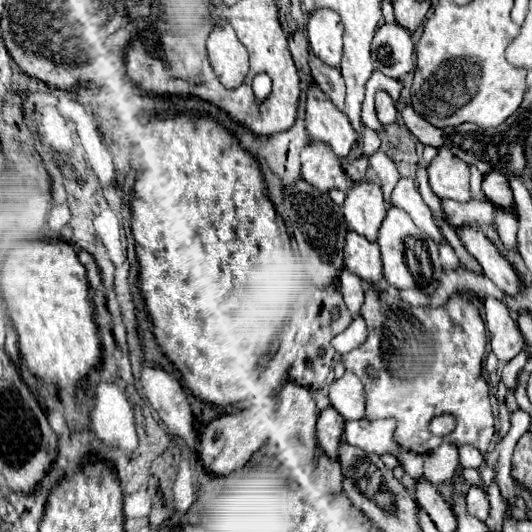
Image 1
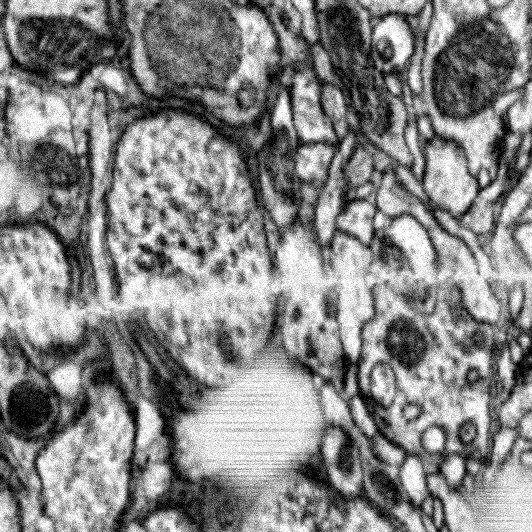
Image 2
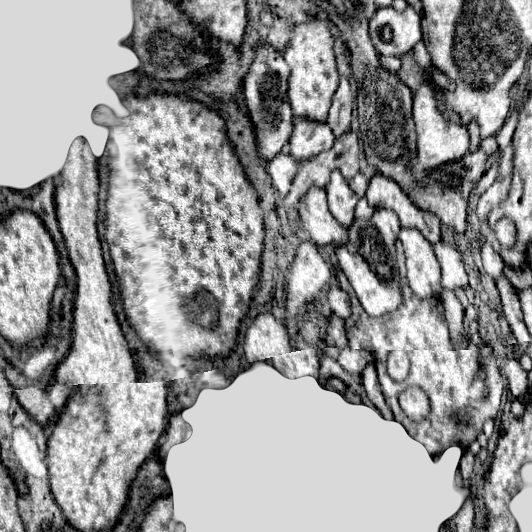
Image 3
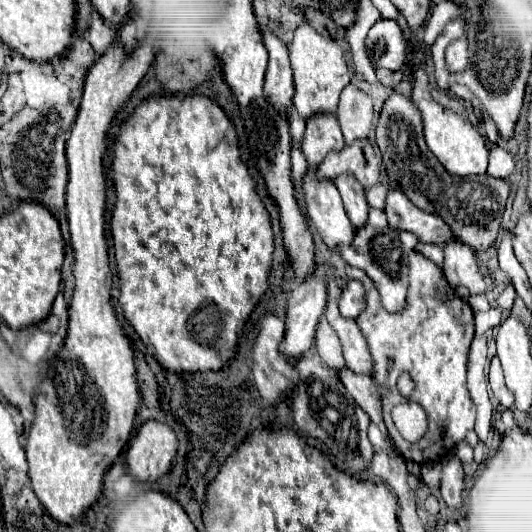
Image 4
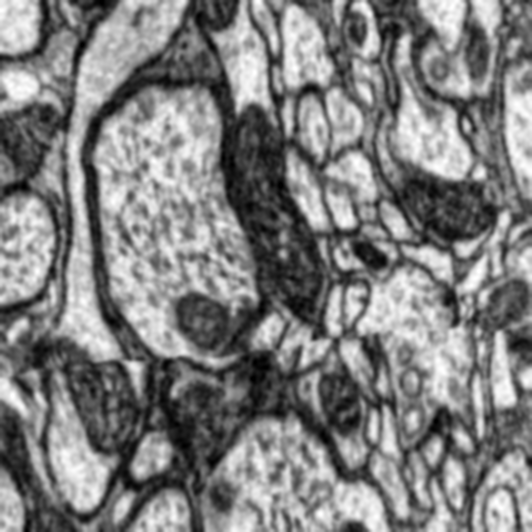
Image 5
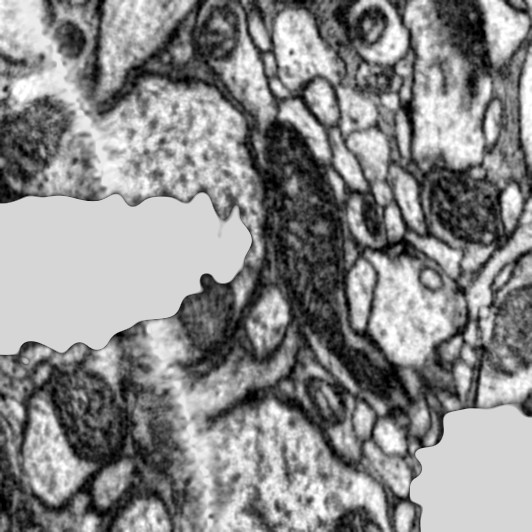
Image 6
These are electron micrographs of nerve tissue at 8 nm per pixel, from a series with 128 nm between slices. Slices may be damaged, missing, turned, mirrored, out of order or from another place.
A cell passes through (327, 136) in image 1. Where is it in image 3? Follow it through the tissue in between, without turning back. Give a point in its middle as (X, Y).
(314, 80)

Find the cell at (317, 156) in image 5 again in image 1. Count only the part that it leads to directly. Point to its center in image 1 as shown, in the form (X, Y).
(324, 171)

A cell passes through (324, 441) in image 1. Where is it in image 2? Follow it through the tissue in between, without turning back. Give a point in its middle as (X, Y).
(362, 418)

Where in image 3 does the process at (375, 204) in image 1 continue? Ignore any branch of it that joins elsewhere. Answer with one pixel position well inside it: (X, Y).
(341, 203)

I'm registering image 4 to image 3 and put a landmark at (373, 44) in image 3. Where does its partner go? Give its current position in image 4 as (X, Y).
(377, 56)

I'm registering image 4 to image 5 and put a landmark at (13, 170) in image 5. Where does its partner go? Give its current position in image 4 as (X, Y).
(17, 172)

